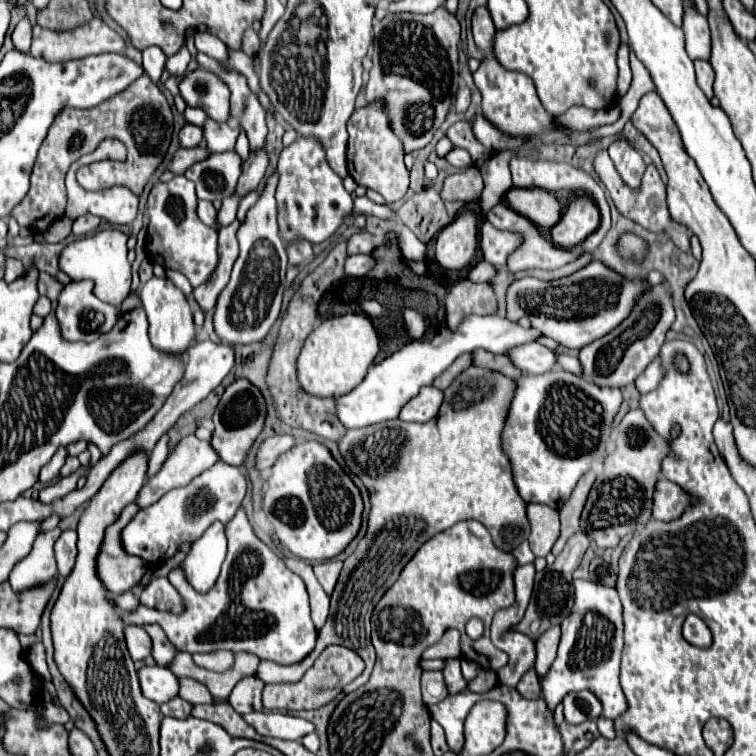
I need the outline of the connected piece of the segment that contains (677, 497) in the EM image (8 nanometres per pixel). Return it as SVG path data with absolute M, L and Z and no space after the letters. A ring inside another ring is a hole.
M660 477L654 487L652 517L660 521L674 521L684 513L684 507L690 503L690 497L672 481Z

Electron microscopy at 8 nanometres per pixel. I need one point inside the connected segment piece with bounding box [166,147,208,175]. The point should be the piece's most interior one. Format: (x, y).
(183, 158)

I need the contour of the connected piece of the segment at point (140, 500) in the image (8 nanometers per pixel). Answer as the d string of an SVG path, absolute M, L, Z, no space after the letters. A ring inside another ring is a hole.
M186 435L170 451L162 469L144 483L140 495L136 497L136 505L140 507L152 505L170 489L188 485L194 477L210 469L216 461L218 455L208 441L200 441L194 435Z

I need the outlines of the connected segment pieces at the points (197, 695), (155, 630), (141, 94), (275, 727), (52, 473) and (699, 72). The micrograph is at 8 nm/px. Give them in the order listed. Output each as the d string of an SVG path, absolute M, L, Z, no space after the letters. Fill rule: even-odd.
M180 677L180 693L178 697L190 701L192 705L198 705L198 703L212 703L212 695L208 691L206 685L190 679L190 677Z
M152 623L152 625L144 625L144 629L146 629L146 633L152 639L152 657L154 657L154 661L158 665L166 667L172 661L172 657L174 657L174 645L166 639L162 627Z
M142 75L128 89L114 95L110 101L96 105L92 109L62 109L46 133L46 141L36 157L36 165L30 175L30 191L20 205L14 207L12 217L16 217L20 227L30 231L46 231L54 219L64 215L66 207L66 187L64 175L78 157L96 149L106 137L116 137L128 147L128 157L124 163L94 163L80 169L80 183L86 189L104 189L114 185L130 187L136 195L142 193L154 169L162 163L164 153L172 139L172 109L162 95L162 91L150 81L148 75Z
M248 713L244 715L244 721L252 725L260 735L276 739L302 739L306 733L314 731L314 725L310 721L282 713Z
M66 447L58 449L58 453L54 453L54 457L40 469L40 481L42 483L50 483L50 481L60 477L60 469L62 469L62 465L66 461L66 455L68 455Z
M694 61L694 67L696 67L696 79L698 79L698 87L704 91L704 95L708 99L714 97L714 91L712 91L712 83L714 83L714 71L712 71L712 65L708 61Z

